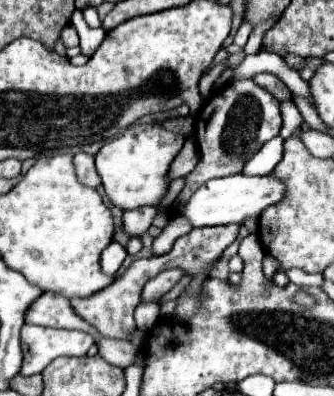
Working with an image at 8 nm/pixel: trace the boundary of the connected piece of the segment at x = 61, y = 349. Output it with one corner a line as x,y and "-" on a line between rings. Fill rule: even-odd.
38,325
22,327
22,369
20,375
36,375
56,357
84,357
94,339
84,331
74,329
50,329

